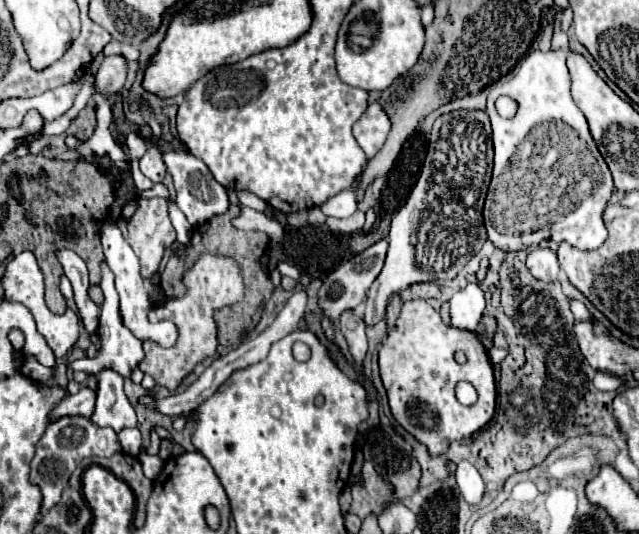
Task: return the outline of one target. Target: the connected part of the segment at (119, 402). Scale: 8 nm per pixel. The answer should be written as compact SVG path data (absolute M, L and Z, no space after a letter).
M103 369L99 374L97 402L91 414L95 426L109 426L115 432L123 428L133 428L137 424L135 408L125 396L123 378L111 369Z

